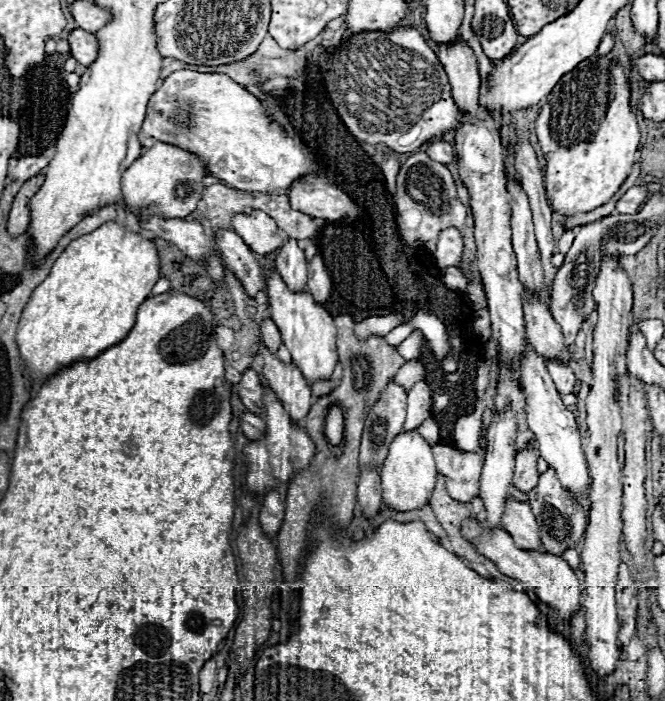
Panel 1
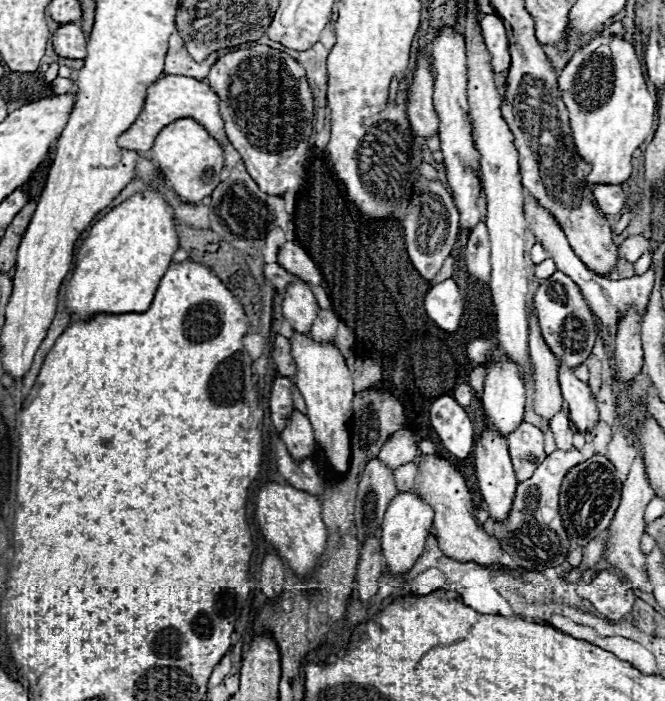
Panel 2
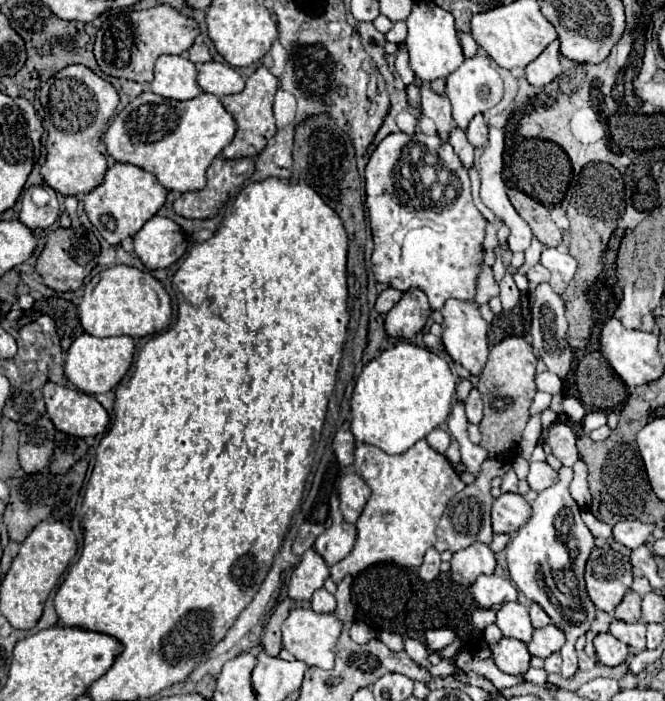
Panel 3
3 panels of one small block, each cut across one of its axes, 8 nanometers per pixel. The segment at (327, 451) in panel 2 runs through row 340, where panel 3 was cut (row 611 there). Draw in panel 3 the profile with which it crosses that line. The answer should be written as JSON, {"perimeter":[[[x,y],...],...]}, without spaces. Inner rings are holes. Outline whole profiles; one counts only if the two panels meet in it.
{"perimeter":[[[294,608],[282,624],[282,644],[288,652],[294,654],[294,658],[306,662],[308,666],[330,670],[334,666],[334,648],[340,632],[342,632],[342,620],[338,620],[334,614],[318,614],[310,608],[308,610]]]}

